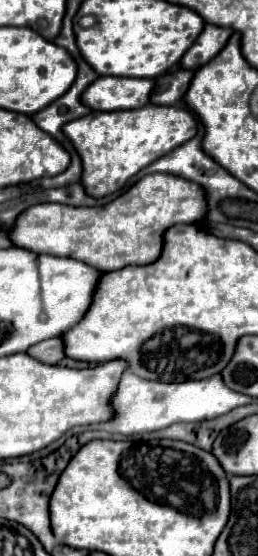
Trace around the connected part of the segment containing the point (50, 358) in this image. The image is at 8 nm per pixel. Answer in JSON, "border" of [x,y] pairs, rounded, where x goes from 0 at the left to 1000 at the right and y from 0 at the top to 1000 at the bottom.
{"border":[[[194,608],[194,612],[163,612],[132,622],[116,622],[101,629],[109,640],[124,640],[132,647],[163,651],[163,655],[217,655],[248,644],[248,619],[233,608]]]}

